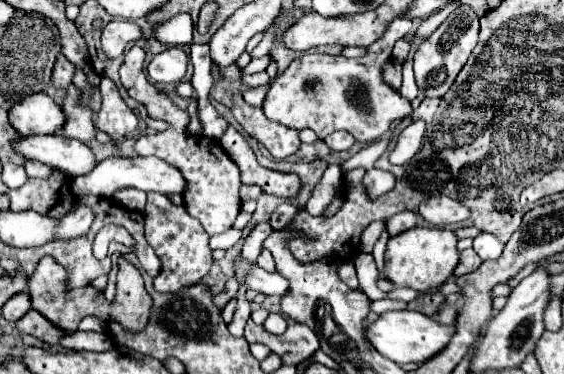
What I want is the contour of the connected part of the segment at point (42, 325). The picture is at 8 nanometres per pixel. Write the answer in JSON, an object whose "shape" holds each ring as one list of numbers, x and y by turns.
{"shape":[[29,310,29,314,25,314,19,322,17,322,17,328,25,334,31,334,47,344,59,344,61,338,67,336,65,330,57,328,53,322,49,322,41,312,37,310]]}

